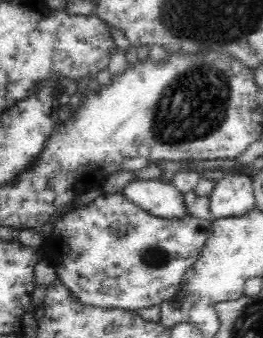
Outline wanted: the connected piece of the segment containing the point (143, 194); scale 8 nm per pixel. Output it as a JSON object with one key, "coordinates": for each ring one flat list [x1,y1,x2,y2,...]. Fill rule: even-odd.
{"coordinates":[[136,178,124,186,121,195,159,218,178,219,186,215,183,194,172,183]]}

